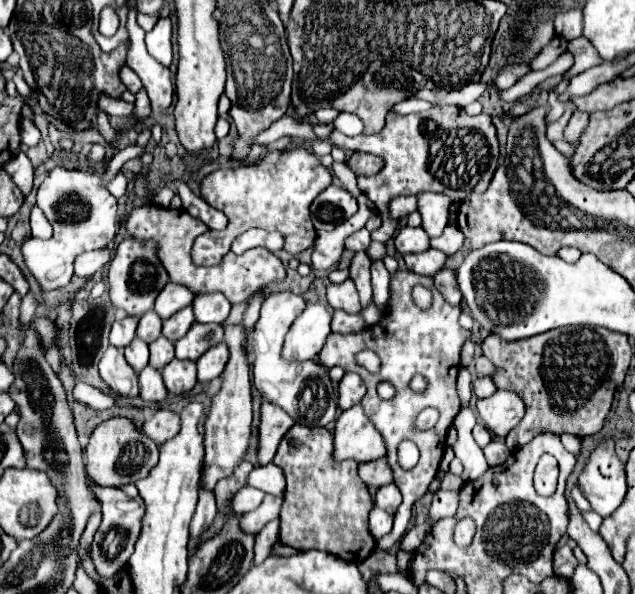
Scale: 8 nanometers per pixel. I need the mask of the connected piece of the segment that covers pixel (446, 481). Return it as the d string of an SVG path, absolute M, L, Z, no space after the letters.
M451 472L441 476L441 490L457 490L463 486L463 480Z

